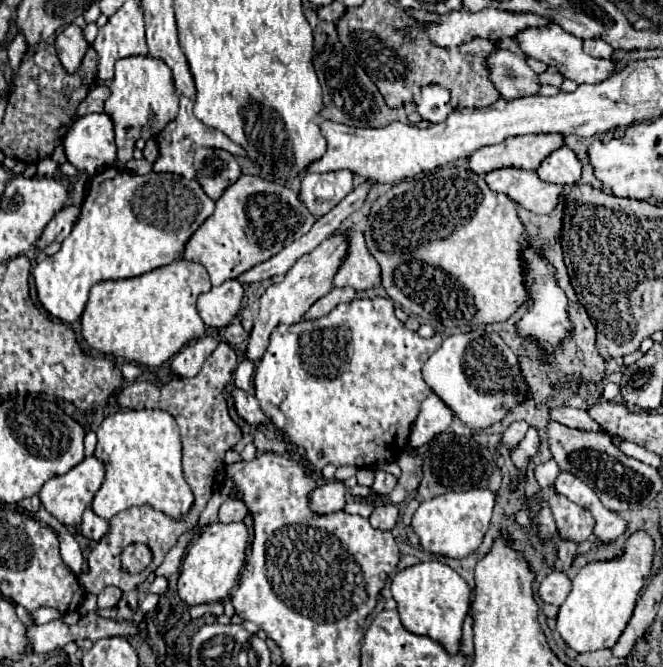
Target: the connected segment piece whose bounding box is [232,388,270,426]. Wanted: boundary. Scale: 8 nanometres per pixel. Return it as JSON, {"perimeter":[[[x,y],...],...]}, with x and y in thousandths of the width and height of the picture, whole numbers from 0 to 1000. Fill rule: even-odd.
{"perimeter":[[[359,582],[350,585],[350,594],[353,594],[353,609],[356,609],[356,618],[365,630],[371,630],[374,636],[407,636],[404,624],[392,615],[389,609],[389,600],[380,588],[365,588]]]}

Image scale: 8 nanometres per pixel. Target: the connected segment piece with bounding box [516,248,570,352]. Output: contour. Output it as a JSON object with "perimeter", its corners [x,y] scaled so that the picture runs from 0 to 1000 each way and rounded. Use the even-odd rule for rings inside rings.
{"perimeter":[[[793,372],[790,378],[790,387],[793,387],[793,399],[796,399],[796,408],[793,408],[793,417],[796,417],[796,438],[799,438],[799,447],[805,450],[802,462],[787,474],[787,480],[778,486],[784,501],[793,504],[793,507],[808,507],[814,513],[817,522],[824,522],[827,528],[836,525],[836,519],[842,516],[842,510],[854,507],[857,495],[860,495],[860,483],[857,483],[857,471],[854,471],[854,459],[857,459],[857,447],[854,441],[842,432],[839,420],[836,420],[836,402],[817,390],[805,372]]]}

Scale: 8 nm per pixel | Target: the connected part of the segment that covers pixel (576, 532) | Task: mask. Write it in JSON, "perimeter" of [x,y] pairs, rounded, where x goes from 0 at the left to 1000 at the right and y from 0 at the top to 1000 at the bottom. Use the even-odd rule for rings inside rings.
{"perimeter":[[[836,741],[827,750],[830,765],[836,771],[842,801],[848,810],[860,810],[866,816],[884,813],[884,807],[896,798],[896,774],[890,765],[872,759],[869,753],[860,753],[848,741]]]}

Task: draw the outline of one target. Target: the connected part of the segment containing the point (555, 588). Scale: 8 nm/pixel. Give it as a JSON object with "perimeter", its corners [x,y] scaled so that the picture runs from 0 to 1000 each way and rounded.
{"perimeter":[[[842,855],[827,861],[811,882],[814,897],[824,906],[836,906],[836,909],[845,909],[854,900],[857,888],[860,888],[860,870],[851,858],[842,858]]]}

